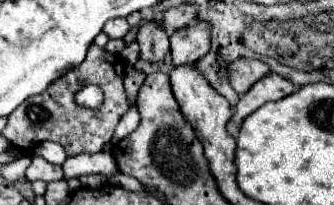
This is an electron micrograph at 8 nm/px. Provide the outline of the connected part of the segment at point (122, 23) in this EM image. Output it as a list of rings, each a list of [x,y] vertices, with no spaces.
[[[117,17],[115,21],[113,19],[107,21],[107,35],[111,39],[123,39],[127,31],[129,31],[129,23],[125,19],[121,19],[121,17]]]

